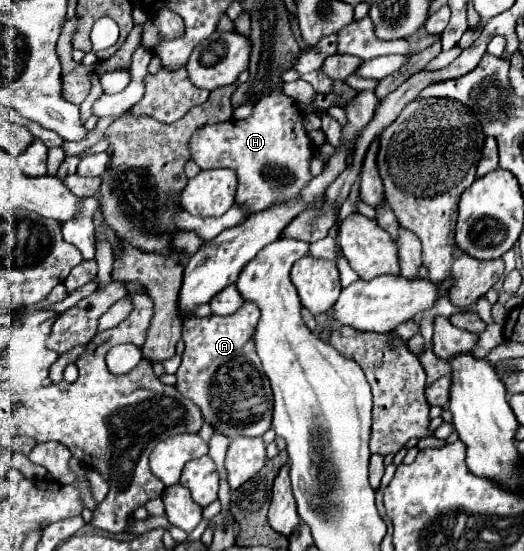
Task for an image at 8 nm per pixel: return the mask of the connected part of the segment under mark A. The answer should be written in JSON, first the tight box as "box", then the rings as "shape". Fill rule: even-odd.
{"box":[174,301,272,439],"shape":[[[244,301],[240,311],[226,317],[188,315],[182,329],[182,339],[186,343],[186,349],[182,353],[182,365],[176,371],[174,387],[180,391],[180,395],[188,397],[192,403],[200,407],[204,421],[212,425],[216,433],[226,435],[230,439],[238,435],[260,437],[272,425],[272,389],[270,389],[268,377],[264,375],[260,357],[256,355],[256,349],[254,349],[254,329],[258,325],[258,319],[260,319],[260,309],[256,307],[256,303]]]}

